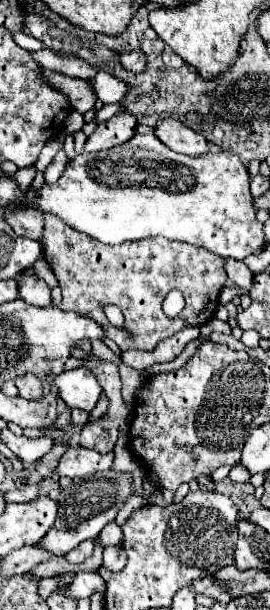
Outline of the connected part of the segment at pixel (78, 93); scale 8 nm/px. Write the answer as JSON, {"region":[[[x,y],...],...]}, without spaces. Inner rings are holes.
{"region":[[[43,70],[43,76],[53,86],[59,86],[59,90],[65,90],[65,94],[71,98],[71,106],[81,114],[91,110],[93,102],[97,102],[97,94],[95,94],[89,80],[69,78],[69,76],[61,74],[61,72],[51,72],[51,70]]]}

